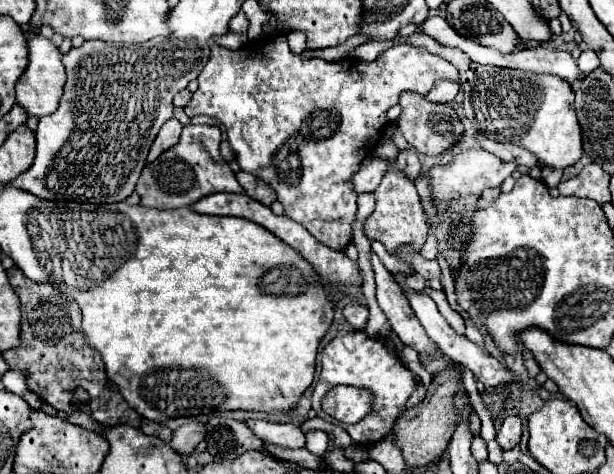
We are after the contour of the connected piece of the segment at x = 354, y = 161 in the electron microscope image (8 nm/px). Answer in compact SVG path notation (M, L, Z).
M273 35L273 37L261 37L257 41L251 41L247 43L245 47L237 49L237 51L229 51L221 45L217 45L215 41L209 41L209 47L211 47L211 57L209 57L209 63L203 67L203 71L199 73L199 89L193 93L189 105L183 109L187 117L195 117L195 115L209 115L209 117L215 117L221 121L221 125L225 125L227 129L227 139L235 151L235 157L237 157L237 163L243 171L247 173L253 173L255 177L263 179L265 183L269 183L275 191L277 191L277 197L279 201L283 203L285 207L285 213L301 223L317 241L321 241L323 245L327 245L329 249L333 251L343 251L351 241L353 241L353 221L355 221L355 211L357 211L357 193L353 193L353 173L357 173L361 161L365 159L365 155L371 155L374 146L381 137L381 129L385 127L387 123L387 111L399 103L399 97L401 93L405 91L415 91L415 93L429 93L429 89L435 85L437 79L449 79L449 81L457 81L459 79L459 73L457 69L445 61L443 57L439 55L433 55L429 53L425 47L415 47L415 45L409 45L409 43L399 43L399 45L393 45L389 47L387 51L383 51L375 61L361 61L361 59L355 59L351 57L351 63L349 61L325 61L325 59L319 59L319 57L313 57L313 59L303 59L301 55L293 53L287 45L287 37L285 35Z

